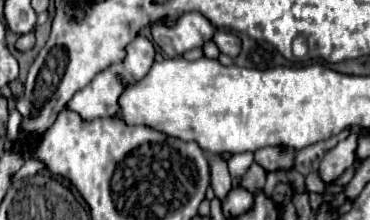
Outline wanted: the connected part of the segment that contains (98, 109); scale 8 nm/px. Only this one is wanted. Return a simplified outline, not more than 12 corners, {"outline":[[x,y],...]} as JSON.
{"outline":[[138,35],[126,59],[100,71],[67,108],[84,121],[118,117],[118,99],[144,79],[154,45]]}

